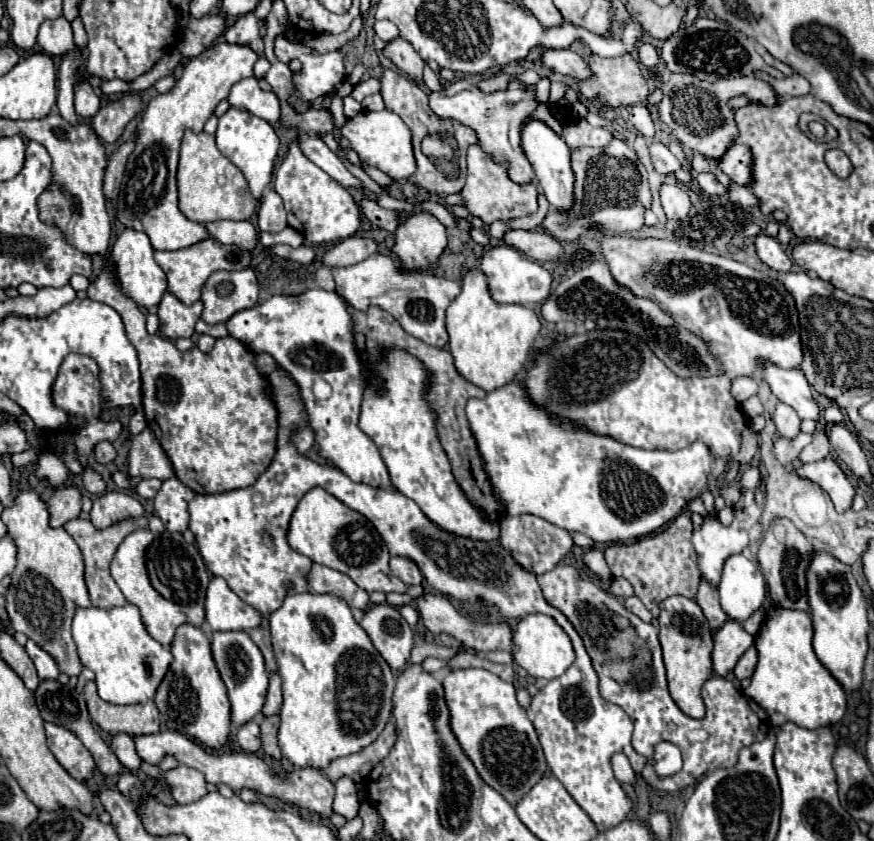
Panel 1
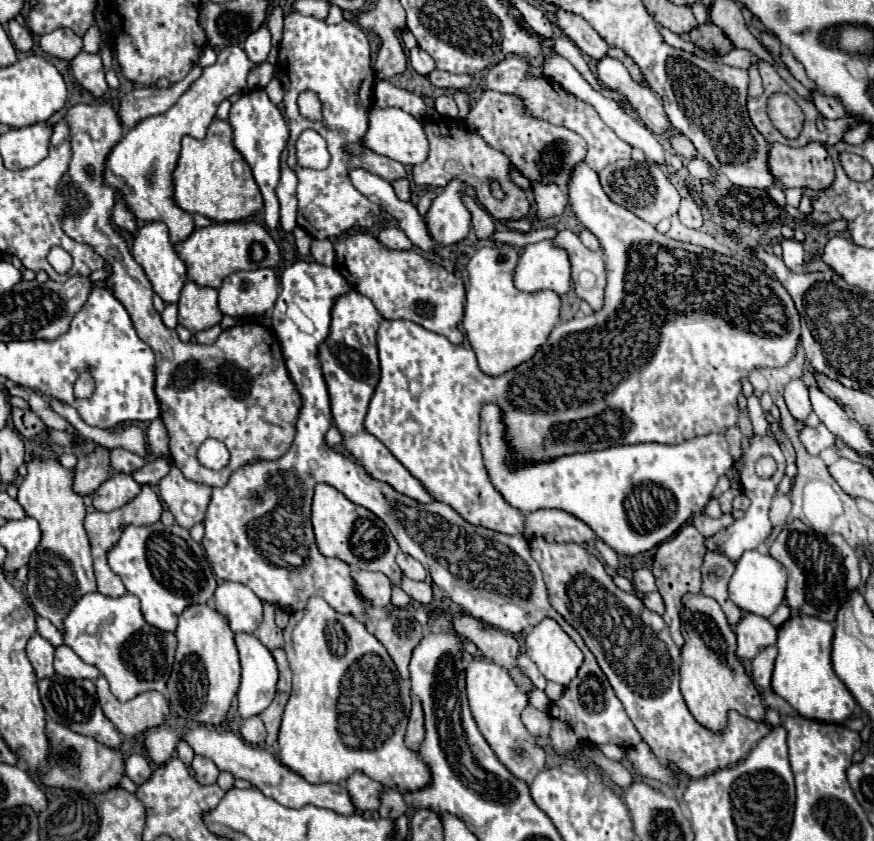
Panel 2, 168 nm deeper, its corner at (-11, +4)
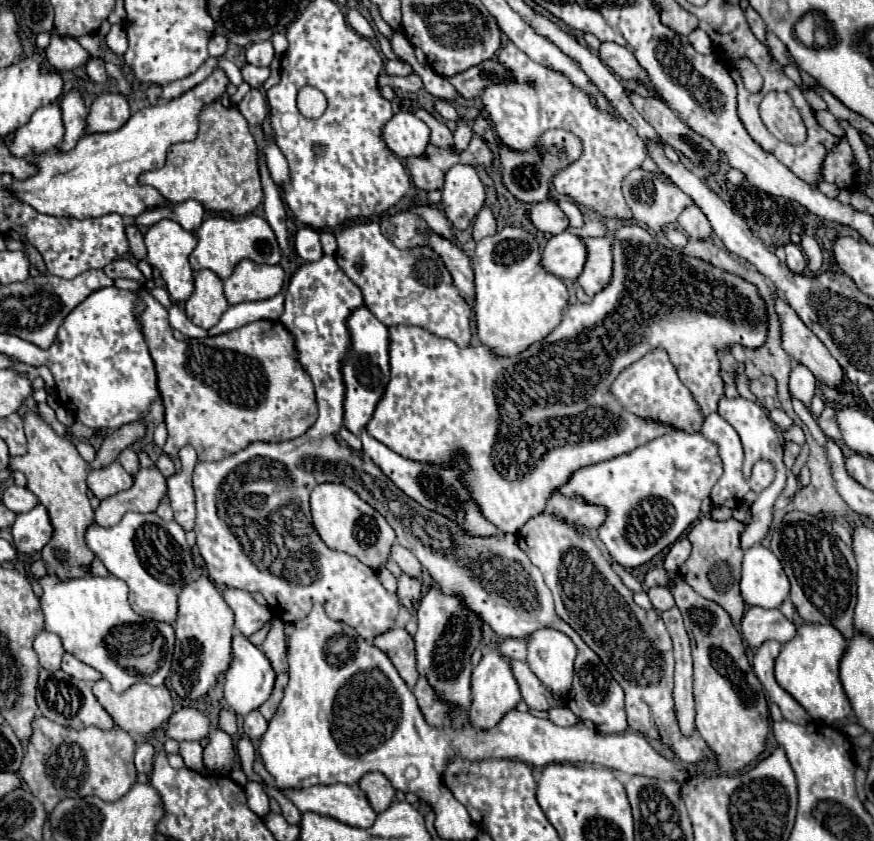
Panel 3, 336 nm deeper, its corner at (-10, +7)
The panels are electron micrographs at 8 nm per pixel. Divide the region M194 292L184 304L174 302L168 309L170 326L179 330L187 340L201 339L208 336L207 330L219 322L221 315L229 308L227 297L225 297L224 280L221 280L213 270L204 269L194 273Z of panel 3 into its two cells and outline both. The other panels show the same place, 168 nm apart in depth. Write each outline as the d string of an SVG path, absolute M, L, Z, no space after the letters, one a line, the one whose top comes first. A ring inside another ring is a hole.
M208 269L197 271L194 276L194 292L183 304L183 309L193 324L207 331L219 322L221 315L229 308L224 280Z
M173 301L171 308L168 309L168 319L170 326L174 330L179 330L187 340L201 339L208 336L207 331L193 324L190 318L185 315L183 304Z

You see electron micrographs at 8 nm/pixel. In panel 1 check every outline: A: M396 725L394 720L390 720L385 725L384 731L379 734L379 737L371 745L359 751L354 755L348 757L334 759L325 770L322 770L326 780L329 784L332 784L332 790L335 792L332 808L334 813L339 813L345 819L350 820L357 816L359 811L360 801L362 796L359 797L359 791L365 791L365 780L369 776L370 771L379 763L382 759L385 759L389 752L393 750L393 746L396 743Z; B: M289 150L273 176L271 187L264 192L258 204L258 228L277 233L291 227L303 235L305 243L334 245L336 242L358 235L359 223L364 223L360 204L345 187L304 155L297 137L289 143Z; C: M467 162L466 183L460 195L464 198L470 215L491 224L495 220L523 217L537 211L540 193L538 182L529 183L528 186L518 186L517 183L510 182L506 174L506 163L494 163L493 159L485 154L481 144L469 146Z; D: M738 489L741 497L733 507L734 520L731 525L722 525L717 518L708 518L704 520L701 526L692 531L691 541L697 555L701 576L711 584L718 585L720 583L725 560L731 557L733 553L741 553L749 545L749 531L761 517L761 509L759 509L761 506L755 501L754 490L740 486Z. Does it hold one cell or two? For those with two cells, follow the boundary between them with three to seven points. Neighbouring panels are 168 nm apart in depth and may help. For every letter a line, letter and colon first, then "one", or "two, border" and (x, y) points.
A: two, border (364, 783), (356, 781), (348, 775), (342, 775), (332, 784)
B: two, border (271, 187), (282, 200), (288, 224)
C: one
D: one

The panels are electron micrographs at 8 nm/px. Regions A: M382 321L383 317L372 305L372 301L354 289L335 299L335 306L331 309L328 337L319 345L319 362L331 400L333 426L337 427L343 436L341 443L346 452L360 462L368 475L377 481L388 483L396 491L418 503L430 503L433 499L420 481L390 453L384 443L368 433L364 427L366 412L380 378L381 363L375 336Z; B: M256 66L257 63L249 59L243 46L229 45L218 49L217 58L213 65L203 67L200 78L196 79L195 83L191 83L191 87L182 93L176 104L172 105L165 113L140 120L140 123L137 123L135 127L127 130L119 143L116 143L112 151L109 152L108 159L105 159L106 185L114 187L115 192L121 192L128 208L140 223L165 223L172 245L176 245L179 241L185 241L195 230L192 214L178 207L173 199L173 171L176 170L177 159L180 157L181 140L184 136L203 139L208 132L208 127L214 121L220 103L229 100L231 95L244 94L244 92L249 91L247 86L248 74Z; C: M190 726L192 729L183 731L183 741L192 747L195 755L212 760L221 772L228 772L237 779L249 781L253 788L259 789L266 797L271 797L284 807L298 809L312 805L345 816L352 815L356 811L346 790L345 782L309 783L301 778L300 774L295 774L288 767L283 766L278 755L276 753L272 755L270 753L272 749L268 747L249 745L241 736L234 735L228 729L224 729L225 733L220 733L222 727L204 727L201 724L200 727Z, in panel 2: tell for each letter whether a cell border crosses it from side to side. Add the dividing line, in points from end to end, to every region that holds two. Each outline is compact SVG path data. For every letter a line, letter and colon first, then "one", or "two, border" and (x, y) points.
A: one
B: one
C: one

